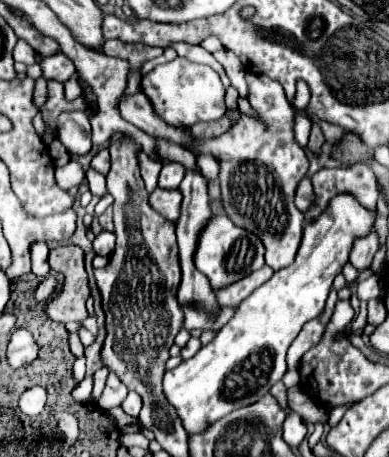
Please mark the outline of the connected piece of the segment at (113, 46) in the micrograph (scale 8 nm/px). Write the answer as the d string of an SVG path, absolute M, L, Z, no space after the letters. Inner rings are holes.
M104 40L102 42L102 52L124 58L132 64L132 68L138 68L146 60L152 60L152 58L160 56L164 50L162 48L150 48L146 44L126 44L126 42L120 42L120 40Z

